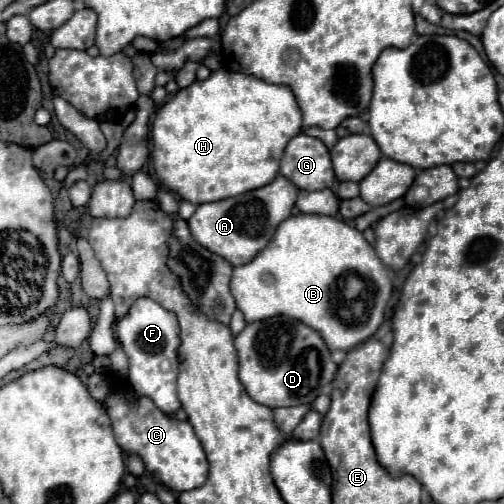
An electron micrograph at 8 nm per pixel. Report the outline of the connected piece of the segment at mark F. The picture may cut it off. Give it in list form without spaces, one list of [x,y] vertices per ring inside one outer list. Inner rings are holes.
[[[139,298],[129,314],[117,322],[119,324],[119,342],[129,358],[129,384],[139,396],[147,396],[155,406],[173,414],[181,408],[177,398],[177,346],[179,346],[179,324],[173,312],[161,308],[149,298]]]

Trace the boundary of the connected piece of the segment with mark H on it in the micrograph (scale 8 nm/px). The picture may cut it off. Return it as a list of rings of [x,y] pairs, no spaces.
[[[219,68],[211,72],[207,80],[195,80],[191,86],[181,88],[173,98],[157,108],[151,128],[153,166],[165,186],[175,190],[179,198],[193,204],[215,202],[273,182],[279,172],[279,162],[287,142],[299,132],[301,110],[289,86],[269,84],[251,74]]]

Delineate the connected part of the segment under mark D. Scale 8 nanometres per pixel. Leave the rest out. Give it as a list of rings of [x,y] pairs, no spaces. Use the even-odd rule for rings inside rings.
[[[277,316],[267,318],[261,322],[249,322],[241,334],[235,336],[235,348],[239,352],[239,378],[243,386],[247,388],[247,394],[269,408],[281,408],[281,406],[297,406],[297,404],[311,404],[321,390],[331,384],[337,364],[331,360],[331,352],[325,346],[325,340],[321,334],[317,334],[313,328],[305,326],[303,322],[297,322],[295,318]]]

